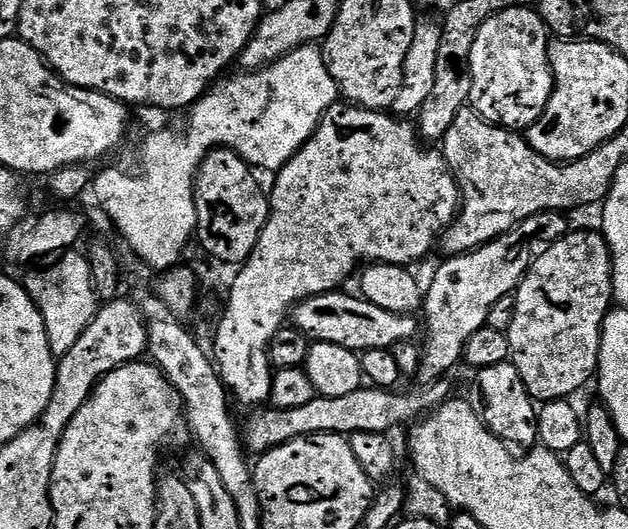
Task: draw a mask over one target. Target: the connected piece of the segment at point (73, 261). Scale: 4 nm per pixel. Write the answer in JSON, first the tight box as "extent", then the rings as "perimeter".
{"extent":[23,250,99,358],"perimeter":[[[77,250],[60,253],[52,261],[50,268],[38,267],[23,283],[27,294],[35,302],[39,314],[43,314],[43,322],[47,326],[47,338],[53,355],[60,358],[79,342],[83,330],[91,326],[95,318],[99,301],[93,289],[92,274],[88,266],[88,258]]]}

